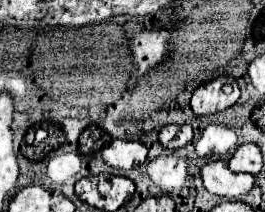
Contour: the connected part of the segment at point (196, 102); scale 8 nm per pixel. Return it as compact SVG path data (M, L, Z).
M219 76L215 80L209 80L207 84L201 84L193 90L191 96L191 108L197 116L201 114L213 114L219 110L225 110L233 106L239 98L239 88L237 94L223 94L221 86L227 82L227 76Z

